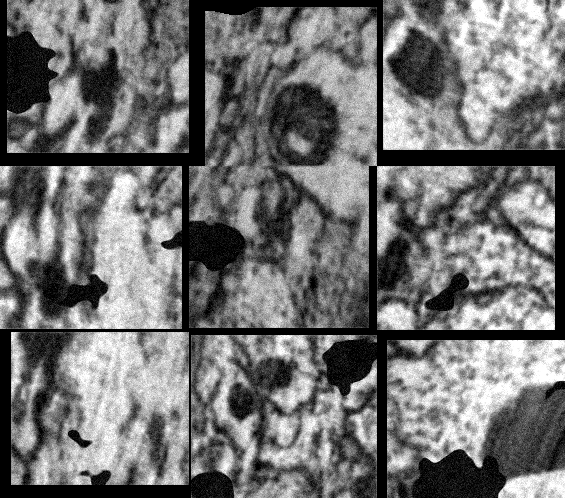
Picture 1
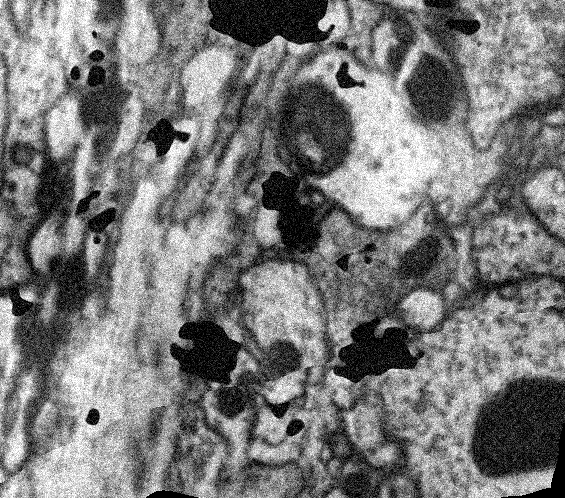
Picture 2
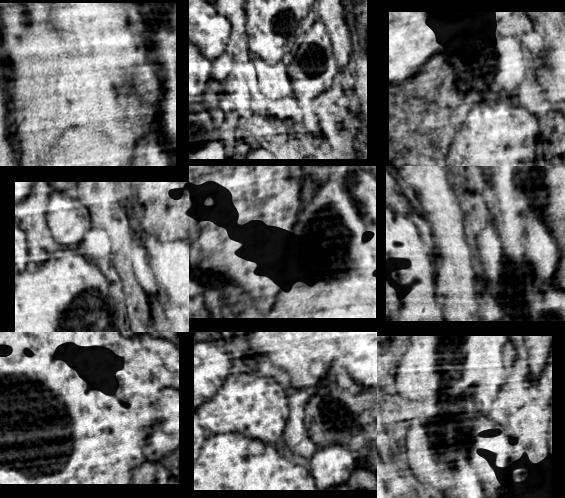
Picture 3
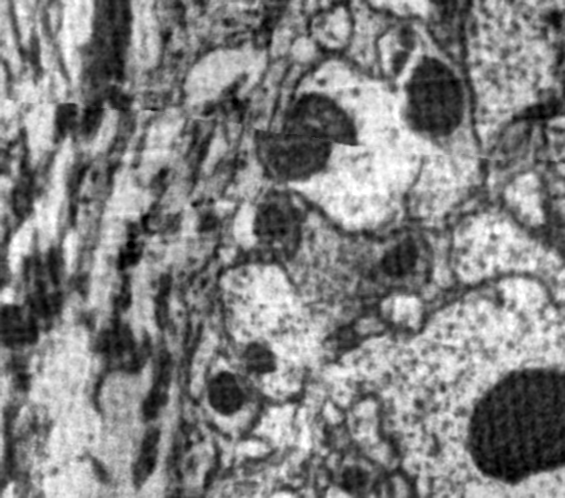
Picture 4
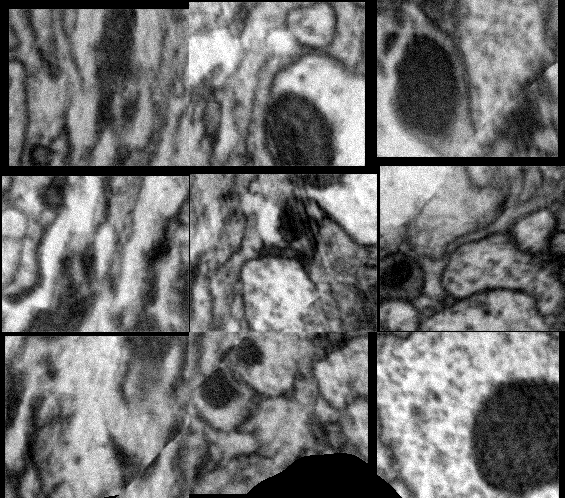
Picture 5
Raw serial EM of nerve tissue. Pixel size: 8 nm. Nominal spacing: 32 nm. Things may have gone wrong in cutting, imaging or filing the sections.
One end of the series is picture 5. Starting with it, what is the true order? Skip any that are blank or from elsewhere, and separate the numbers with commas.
5, 4, 3, 2, 1

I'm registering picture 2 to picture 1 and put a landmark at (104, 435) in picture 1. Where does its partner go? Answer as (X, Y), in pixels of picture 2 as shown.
(76, 453)

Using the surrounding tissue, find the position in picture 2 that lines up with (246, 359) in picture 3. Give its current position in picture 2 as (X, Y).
(508, 190)

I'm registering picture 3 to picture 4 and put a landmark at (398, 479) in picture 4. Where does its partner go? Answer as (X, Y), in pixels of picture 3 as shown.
(147, 471)

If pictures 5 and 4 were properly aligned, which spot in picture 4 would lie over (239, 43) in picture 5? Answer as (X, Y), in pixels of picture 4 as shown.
(267, 53)

